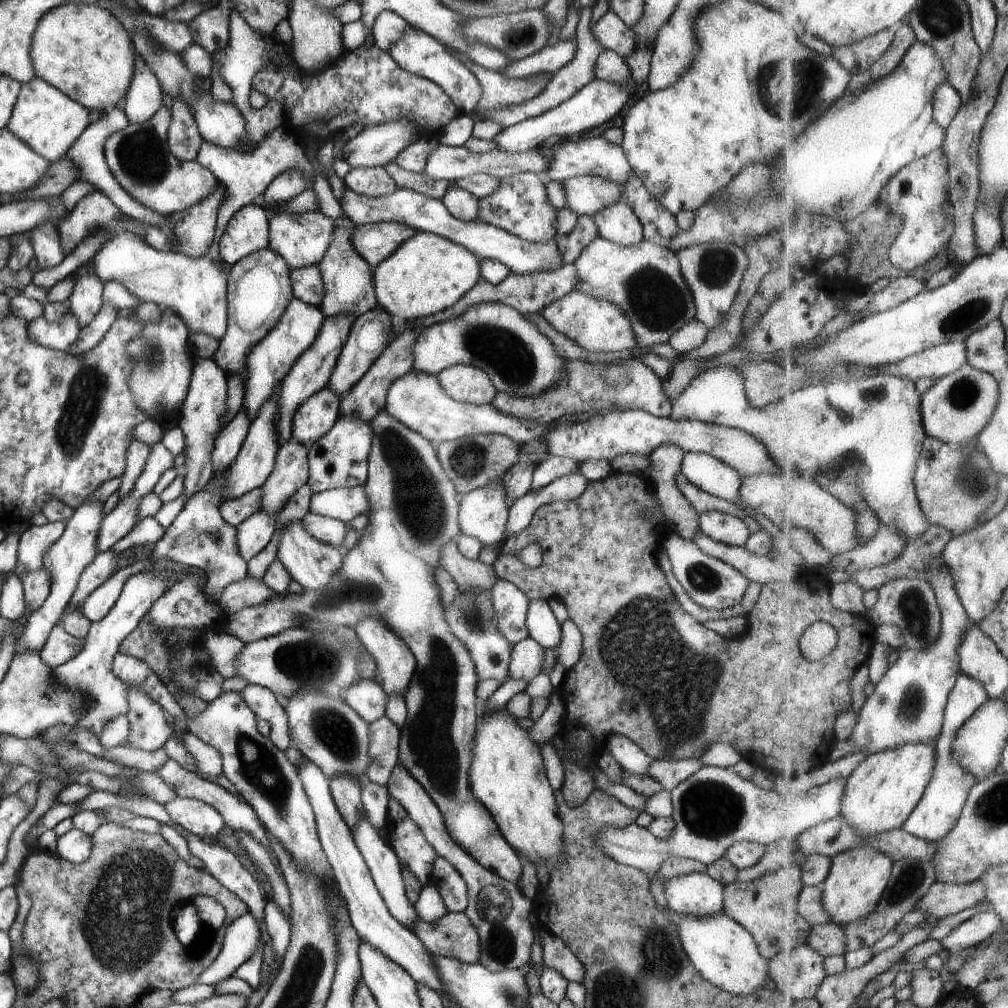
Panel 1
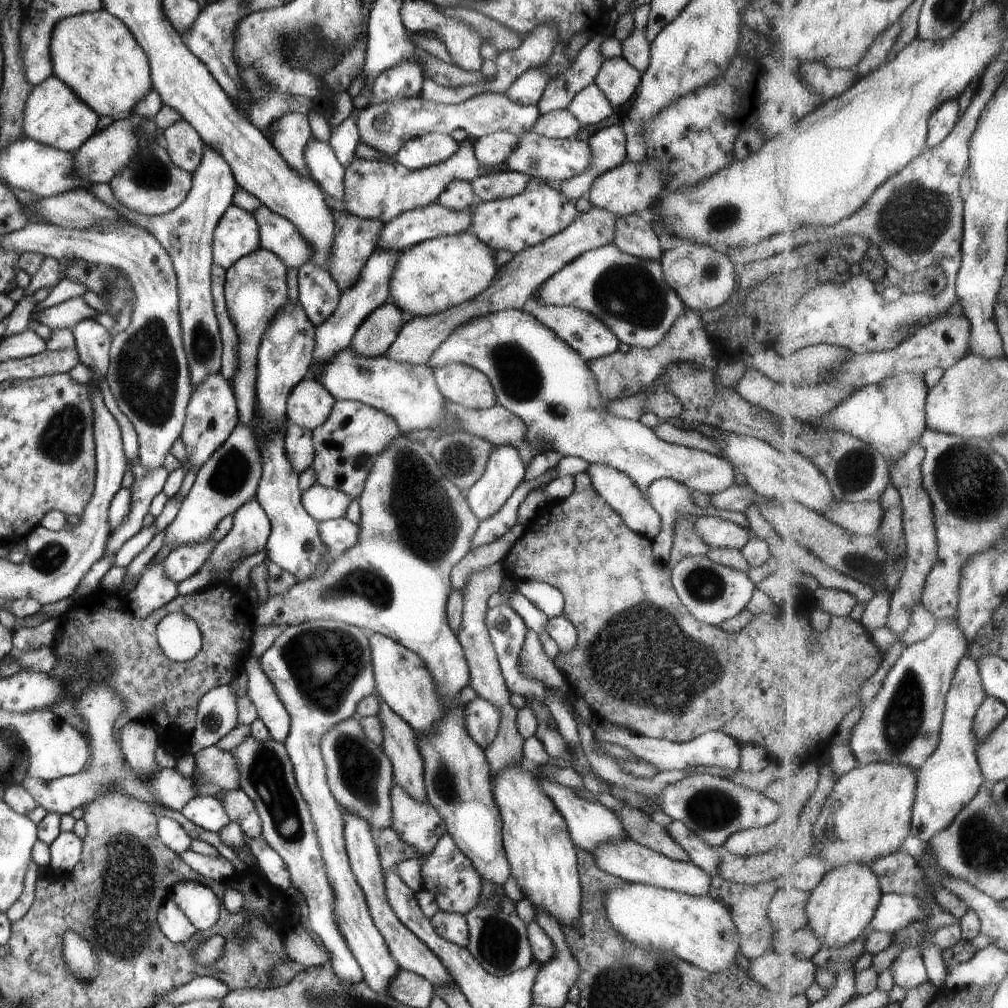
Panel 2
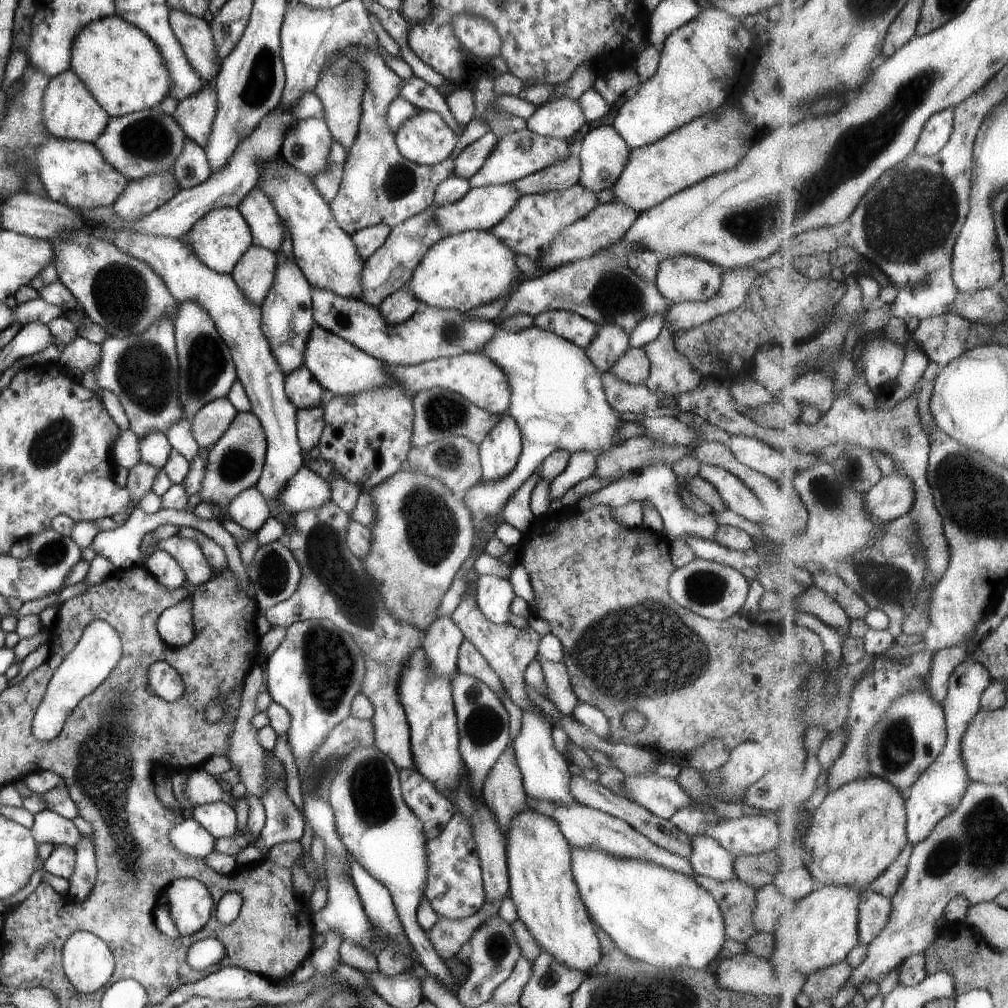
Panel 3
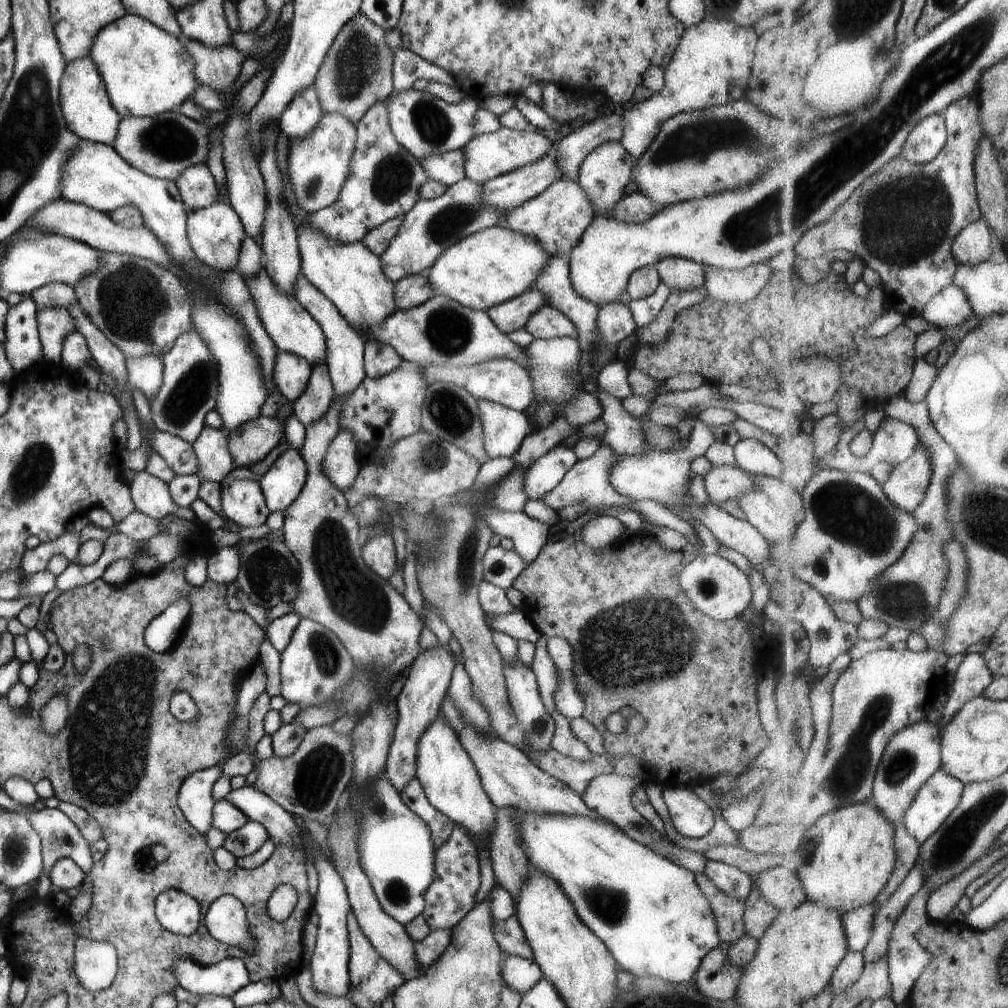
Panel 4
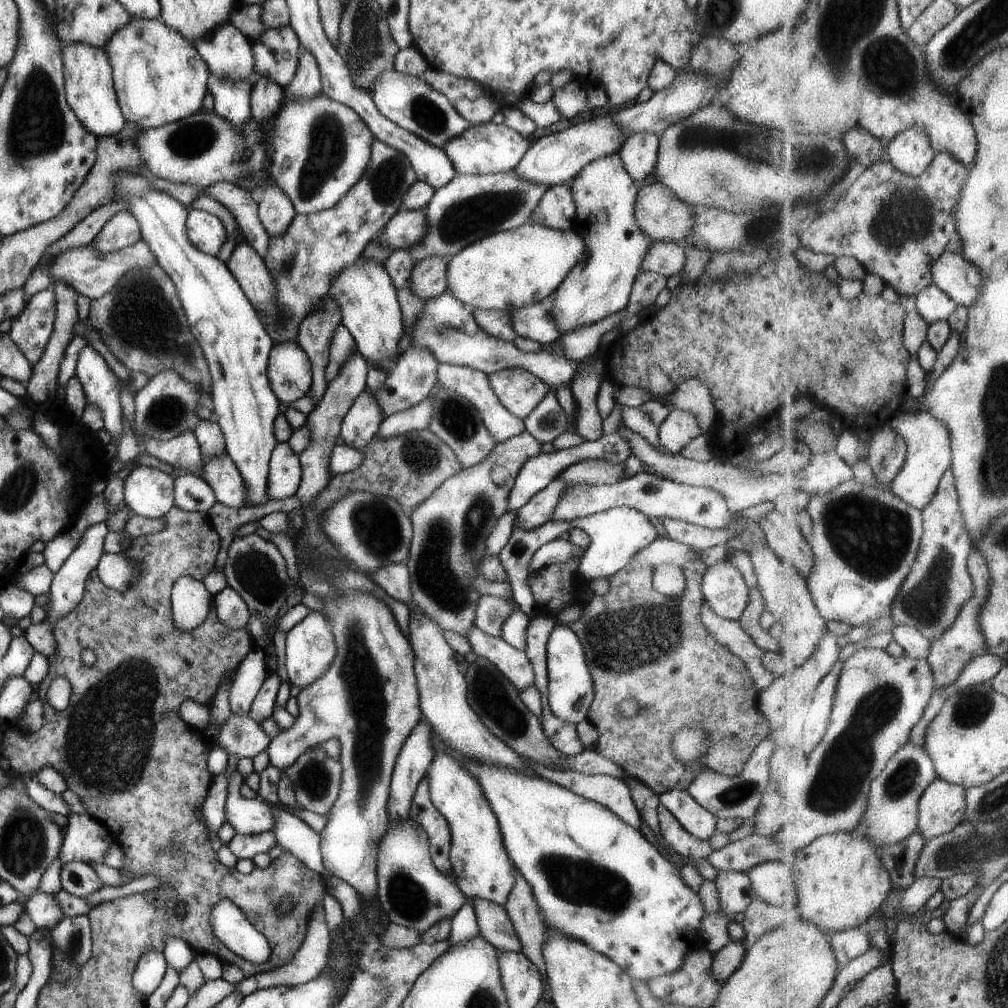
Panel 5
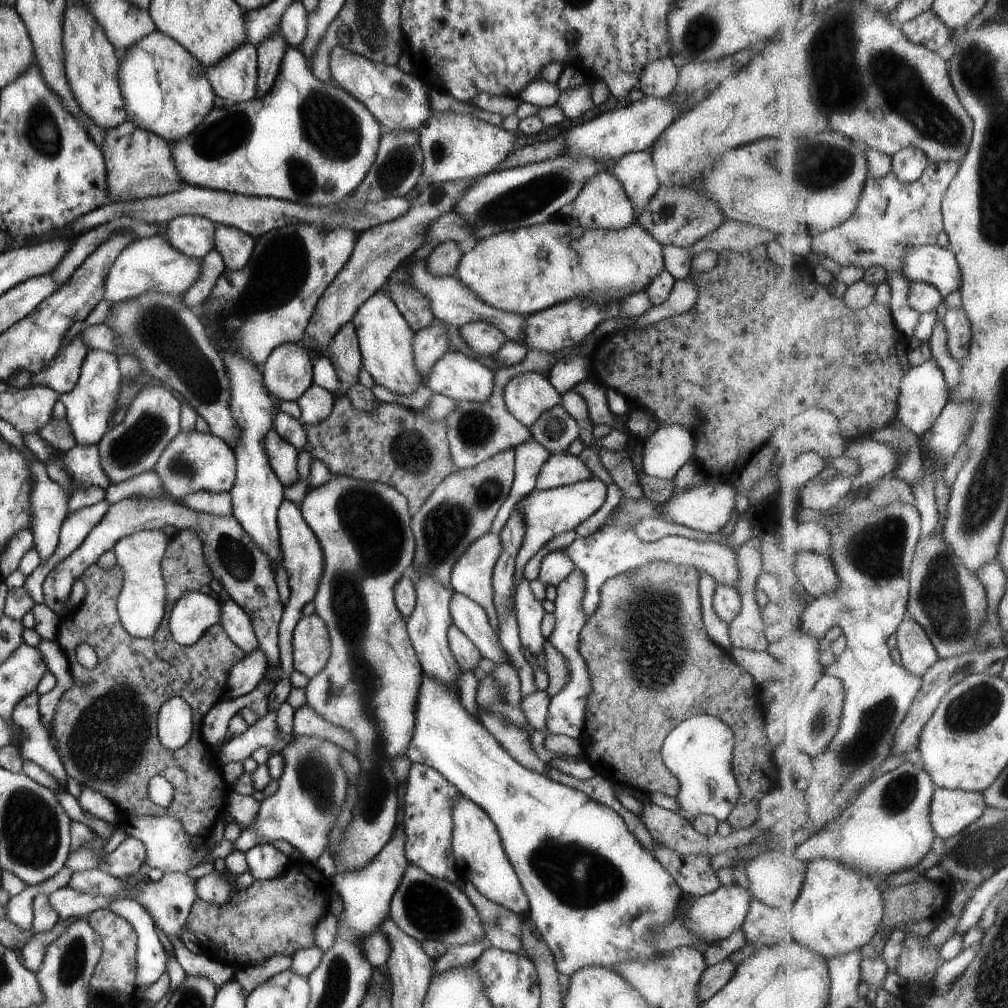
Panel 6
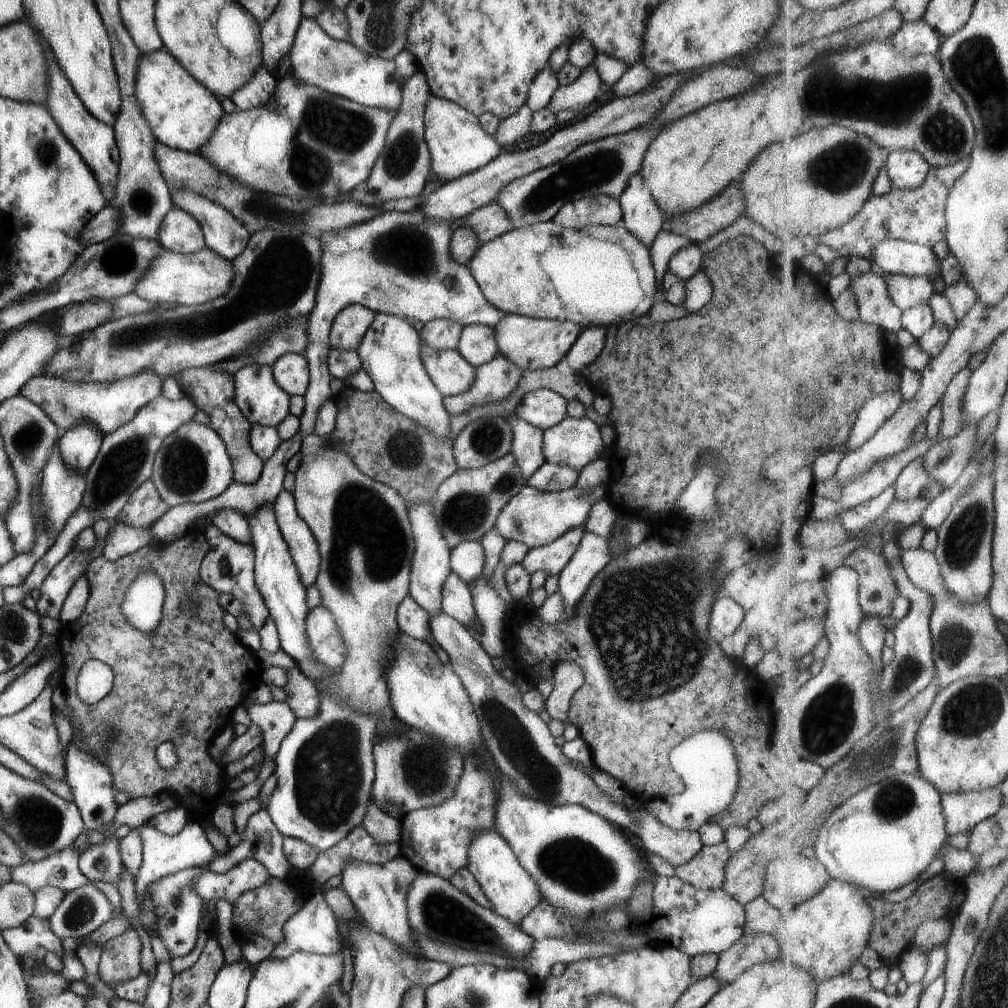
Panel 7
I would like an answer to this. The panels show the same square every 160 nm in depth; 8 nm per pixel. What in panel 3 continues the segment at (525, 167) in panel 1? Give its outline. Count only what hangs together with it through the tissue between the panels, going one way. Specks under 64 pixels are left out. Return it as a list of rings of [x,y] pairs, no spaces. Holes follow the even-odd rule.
[[[349,45],[345,49],[342,49],[341,51],[338,51],[335,53],[335,56],[339,54],[339,52],[345,52],[349,54],[349,56],[354,61],[359,61],[362,64],[362,67],[364,68],[364,71],[366,72],[366,85],[365,85],[365,92],[364,96],[362,98],[362,103],[360,104],[362,106],[362,111],[360,112],[359,118],[358,118],[358,129],[357,134],[355,135],[353,144],[348,148],[344,165],[342,166],[342,177],[341,182],[339,183],[337,192],[335,193],[335,196],[333,197],[333,200],[328,204],[330,208],[330,212],[333,215],[334,221],[337,223],[337,226],[343,230],[343,232],[346,232],[348,235],[352,235],[356,230],[359,230],[360,228],[374,225],[377,223],[383,223],[387,226],[394,227],[396,224],[399,224],[402,220],[405,220],[406,218],[409,218],[410,216],[413,216],[414,214],[417,214],[420,210],[423,210],[426,206],[429,206],[431,203],[433,203],[433,193],[435,190],[435,187],[439,182],[442,180],[445,180],[449,175],[452,174],[452,164],[453,159],[456,154],[459,154],[459,151],[464,147],[467,146],[470,142],[473,142],[476,138],[479,138],[485,131],[488,130],[487,121],[479,115],[475,115],[472,117],[471,120],[468,120],[468,122],[464,126],[464,130],[461,135],[458,135],[458,139],[456,142],[456,145],[454,146],[454,149],[452,150],[452,153],[440,163],[434,164],[433,166],[425,166],[425,165],[418,165],[414,162],[408,161],[406,158],[403,158],[401,154],[399,154],[394,134],[392,133],[391,129],[388,129],[388,126],[386,125],[386,110],[389,104],[391,104],[391,101],[393,98],[395,98],[398,95],[398,90],[400,89],[401,79],[395,72],[391,71],[383,62],[383,59],[378,55],[375,54],[373,51],[370,51],[367,47],[361,47],[360,45]]]

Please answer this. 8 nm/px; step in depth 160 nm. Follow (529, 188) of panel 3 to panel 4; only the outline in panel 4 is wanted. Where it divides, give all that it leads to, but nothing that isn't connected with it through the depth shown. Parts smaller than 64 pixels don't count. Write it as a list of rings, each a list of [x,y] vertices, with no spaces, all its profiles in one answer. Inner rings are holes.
[[[608,113],[595,117],[562,137],[556,146],[556,163],[564,180],[575,180],[581,159],[596,146],[618,141],[622,133],[622,116]]]

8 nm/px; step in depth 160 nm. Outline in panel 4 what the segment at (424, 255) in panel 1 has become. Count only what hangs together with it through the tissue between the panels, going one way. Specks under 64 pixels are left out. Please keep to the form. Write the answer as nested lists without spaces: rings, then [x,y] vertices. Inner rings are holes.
[[[495,225],[460,238],[425,270],[434,294],[447,295],[463,306],[486,311],[535,286],[538,272],[551,255],[537,239]]]

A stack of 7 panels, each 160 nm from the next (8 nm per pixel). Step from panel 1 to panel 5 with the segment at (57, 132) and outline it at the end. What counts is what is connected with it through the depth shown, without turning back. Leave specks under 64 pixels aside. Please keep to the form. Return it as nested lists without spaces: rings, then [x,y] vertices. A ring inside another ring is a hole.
[[[81,42],[67,44],[61,50],[63,60],[64,96],[77,122],[95,138],[117,134],[126,124],[113,92],[112,72],[102,48],[87,46]]]

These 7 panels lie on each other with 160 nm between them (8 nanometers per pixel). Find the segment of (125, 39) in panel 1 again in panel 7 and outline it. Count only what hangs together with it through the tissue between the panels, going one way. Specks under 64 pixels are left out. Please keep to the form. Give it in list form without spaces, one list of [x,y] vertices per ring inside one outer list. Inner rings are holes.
[[[163,45],[139,56],[133,96],[156,141],[184,152],[197,153],[199,146],[207,142],[222,114],[216,95],[199,84]]]

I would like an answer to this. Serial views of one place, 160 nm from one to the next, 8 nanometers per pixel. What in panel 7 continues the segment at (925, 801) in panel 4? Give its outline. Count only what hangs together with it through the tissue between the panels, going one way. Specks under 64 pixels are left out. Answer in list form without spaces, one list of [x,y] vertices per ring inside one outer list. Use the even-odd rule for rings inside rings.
[[[998,787],[984,791],[943,793],[942,807],[948,836],[965,834],[1003,808],[1005,800]]]

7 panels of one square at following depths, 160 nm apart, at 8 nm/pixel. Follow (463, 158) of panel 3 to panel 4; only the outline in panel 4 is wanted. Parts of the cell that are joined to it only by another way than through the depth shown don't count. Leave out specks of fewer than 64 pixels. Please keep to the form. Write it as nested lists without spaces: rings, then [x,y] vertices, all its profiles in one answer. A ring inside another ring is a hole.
[[[460,150],[430,154],[418,160],[428,179],[449,186],[464,176],[464,160]]]

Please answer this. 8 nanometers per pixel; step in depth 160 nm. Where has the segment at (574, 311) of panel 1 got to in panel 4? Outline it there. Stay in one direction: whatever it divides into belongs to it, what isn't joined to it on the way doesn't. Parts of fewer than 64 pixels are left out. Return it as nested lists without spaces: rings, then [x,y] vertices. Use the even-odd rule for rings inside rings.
[[[538,306],[525,321],[525,330],[534,339],[564,337],[565,335],[578,338],[582,333],[575,330],[573,323],[552,306]]]

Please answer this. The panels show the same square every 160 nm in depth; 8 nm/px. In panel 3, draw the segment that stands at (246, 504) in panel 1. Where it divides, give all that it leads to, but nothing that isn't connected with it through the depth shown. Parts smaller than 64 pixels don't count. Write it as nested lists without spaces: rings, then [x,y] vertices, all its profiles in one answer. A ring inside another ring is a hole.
[[[146,532],[139,542],[139,552],[145,557],[153,552],[165,551],[170,554],[183,569],[185,583],[189,589],[194,589],[199,583],[204,583],[212,577],[212,568],[201,552],[198,542],[185,539],[177,534],[172,537],[157,540],[152,532]]]

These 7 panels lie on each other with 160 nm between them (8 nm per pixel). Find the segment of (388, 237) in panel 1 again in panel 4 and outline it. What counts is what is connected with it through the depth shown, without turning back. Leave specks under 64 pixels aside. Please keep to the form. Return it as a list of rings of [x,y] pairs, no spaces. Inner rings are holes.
[[[552,145],[535,162],[524,164],[498,177],[486,180],[481,185],[484,206],[509,210],[523,201],[543,192],[551,183],[562,176],[556,163],[556,146]]]

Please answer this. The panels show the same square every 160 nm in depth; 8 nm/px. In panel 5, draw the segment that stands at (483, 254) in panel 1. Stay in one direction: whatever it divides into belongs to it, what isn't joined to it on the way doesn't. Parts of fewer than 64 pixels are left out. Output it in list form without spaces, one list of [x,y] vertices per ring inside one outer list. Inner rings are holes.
[[[301,48],[295,74],[289,80],[289,84],[282,89],[283,99],[305,100],[305,98],[313,98],[313,96],[321,93],[322,89],[317,64],[312,58],[311,52]]]

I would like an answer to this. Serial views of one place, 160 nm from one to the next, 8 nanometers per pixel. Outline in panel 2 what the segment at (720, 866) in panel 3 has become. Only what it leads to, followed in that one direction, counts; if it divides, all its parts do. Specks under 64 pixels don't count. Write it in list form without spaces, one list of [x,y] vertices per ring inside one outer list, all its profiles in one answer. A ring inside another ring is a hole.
[[[671,821],[665,830],[674,842],[683,848],[688,860],[697,865],[697,868],[703,869],[703,872],[709,876],[716,874],[722,853],[721,848],[700,841],[697,835],[694,835],[694,832],[691,832],[681,821]]]

